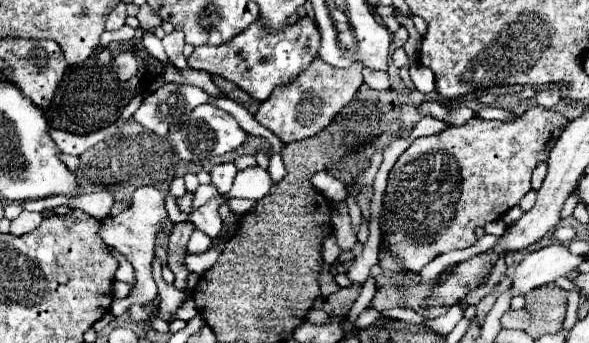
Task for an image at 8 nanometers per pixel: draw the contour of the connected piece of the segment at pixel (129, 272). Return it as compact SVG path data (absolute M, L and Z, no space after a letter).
M106 247L106 251L108 251L112 257L118 259L116 279L118 279L118 281L124 281L126 285L130 285L130 289L134 289L134 287L136 287L136 277L134 277L134 269L132 269L130 261L126 261L126 259L122 257L122 253L116 251L116 249L112 249L112 247Z

